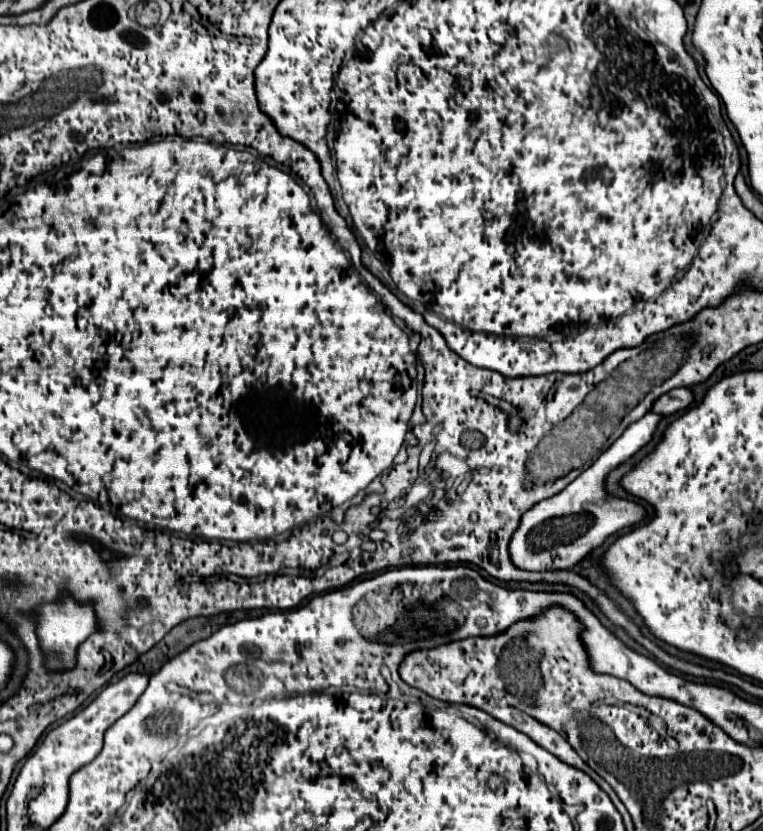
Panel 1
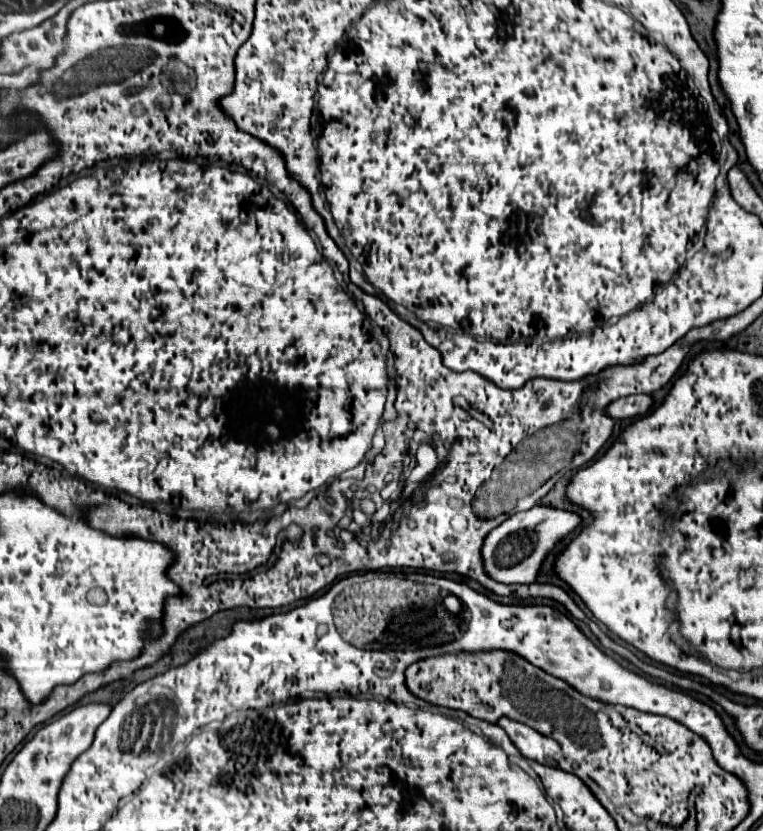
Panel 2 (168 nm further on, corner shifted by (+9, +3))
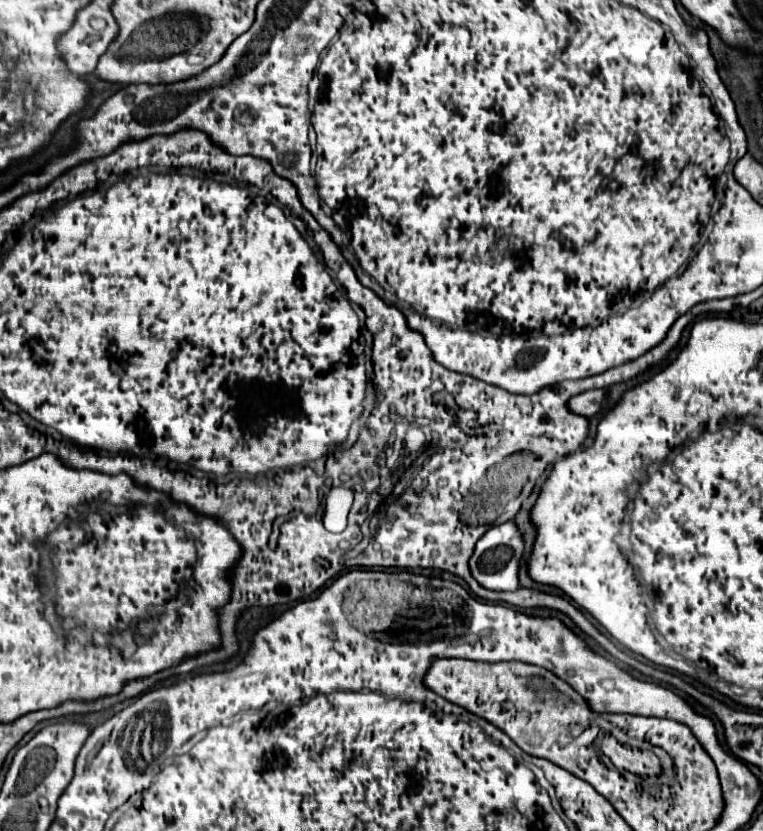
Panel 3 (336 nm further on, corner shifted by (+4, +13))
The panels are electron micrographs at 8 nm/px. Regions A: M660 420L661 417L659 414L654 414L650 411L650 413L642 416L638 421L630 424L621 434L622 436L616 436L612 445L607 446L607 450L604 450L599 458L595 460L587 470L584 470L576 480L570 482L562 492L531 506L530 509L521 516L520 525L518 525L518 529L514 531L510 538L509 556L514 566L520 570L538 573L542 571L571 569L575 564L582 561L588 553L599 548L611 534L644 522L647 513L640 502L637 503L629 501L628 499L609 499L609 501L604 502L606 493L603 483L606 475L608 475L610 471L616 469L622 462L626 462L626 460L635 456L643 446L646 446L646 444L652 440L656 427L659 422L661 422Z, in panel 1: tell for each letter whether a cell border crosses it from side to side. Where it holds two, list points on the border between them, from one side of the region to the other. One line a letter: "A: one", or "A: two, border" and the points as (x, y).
A: one

